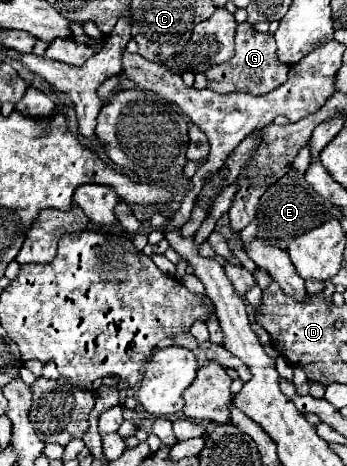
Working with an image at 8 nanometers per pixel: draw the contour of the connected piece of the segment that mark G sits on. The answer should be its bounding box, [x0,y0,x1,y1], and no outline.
[206,22,288,96]

